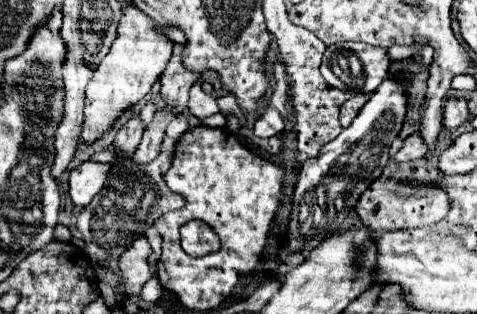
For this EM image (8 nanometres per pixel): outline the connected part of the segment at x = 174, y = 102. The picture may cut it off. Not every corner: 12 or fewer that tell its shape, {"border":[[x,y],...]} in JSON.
{"border":[[173,49],[161,75],[161,95],[181,113],[199,75]]}

